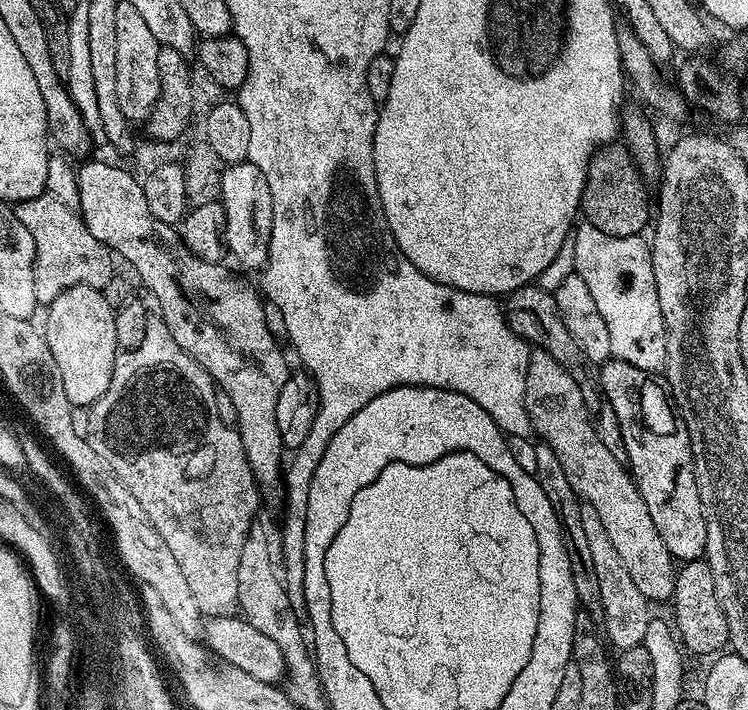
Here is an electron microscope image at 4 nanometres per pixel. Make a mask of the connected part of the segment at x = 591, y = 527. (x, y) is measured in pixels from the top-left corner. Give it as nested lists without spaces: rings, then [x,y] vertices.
[[[581,503],[580,509],[582,510],[582,527],[586,533],[586,539],[590,545],[590,555],[594,561],[594,571],[598,573],[598,590],[604,610],[602,628],[606,633],[607,641],[613,649],[616,647],[616,650],[643,644],[650,619],[650,613],[648,613],[650,602],[644,597],[642,590],[638,590],[638,586],[634,586],[634,578],[630,578],[630,573],[622,563],[622,557],[610,543],[610,534],[606,534],[606,526],[602,526],[602,518],[598,518],[594,506]]]

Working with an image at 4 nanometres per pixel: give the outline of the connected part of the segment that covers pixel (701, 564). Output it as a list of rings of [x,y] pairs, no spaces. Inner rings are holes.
[[[707,559],[690,560],[679,565],[670,604],[676,610],[674,628],[679,643],[688,652],[690,650],[696,656],[712,658],[729,647],[726,614],[722,610],[722,602],[718,602],[718,590],[714,590],[714,574]]]

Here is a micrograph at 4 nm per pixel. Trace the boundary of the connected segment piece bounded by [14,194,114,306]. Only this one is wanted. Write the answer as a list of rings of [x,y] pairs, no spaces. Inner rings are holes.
[[[47,194],[33,200],[21,200],[14,208],[18,222],[30,230],[36,247],[36,265],[34,266],[34,294],[37,305],[47,306],[70,286],[90,286],[107,289],[112,280],[113,253],[105,244],[98,242],[94,234],[84,225],[84,219],[74,208],[62,206],[58,198]]]

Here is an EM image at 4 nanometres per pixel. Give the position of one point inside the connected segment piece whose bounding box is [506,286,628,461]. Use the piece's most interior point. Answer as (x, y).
(533, 313)

